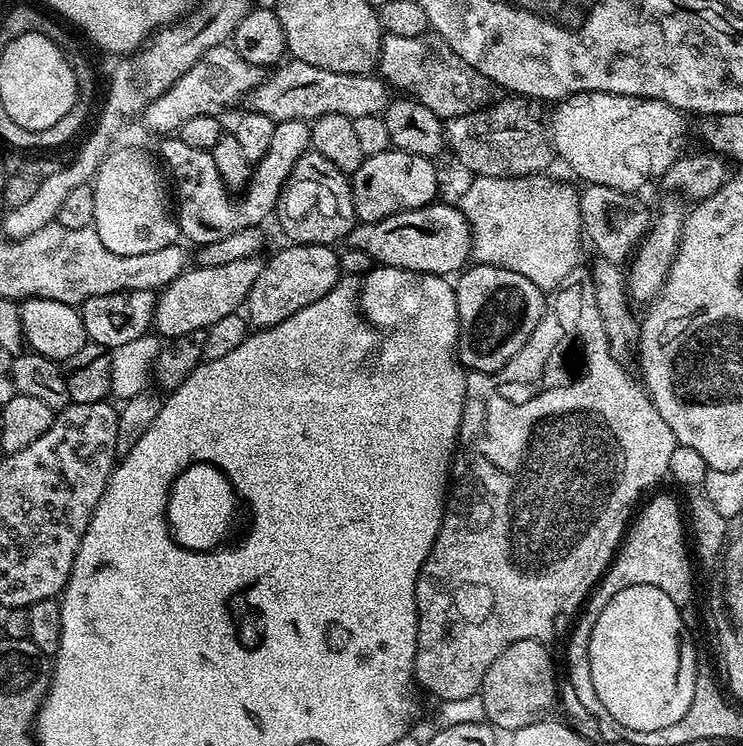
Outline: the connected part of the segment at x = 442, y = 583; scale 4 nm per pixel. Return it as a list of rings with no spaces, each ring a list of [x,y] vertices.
[[[578,266],[573,272],[566,274],[566,278],[562,278],[562,282],[551,293],[538,326],[534,326],[522,350],[518,350],[518,354],[514,354],[514,358],[510,358],[506,366],[502,366],[497,372],[467,373],[460,438],[450,469],[444,522],[416,583],[416,611],[420,613],[416,643],[416,682],[423,691],[425,688],[426,691],[433,692],[437,701],[477,695],[486,670],[490,670],[490,662],[494,662],[494,658],[498,658],[498,654],[502,654],[506,646],[519,640],[552,642],[556,636],[558,618],[563,614],[571,617],[579,613],[584,601],[588,599],[588,593],[607,572],[608,565],[626,535],[630,517],[641,503],[640,495],[668,476],[670,454],[674,454],[677,445],[674,434],[670,426],[666,426],[662,414],[658,414],[643,387],[637,381],[635,384],[624,372],[627,372],[625,365],[614,362],[610,354],[610,342],[602,326],[602,314],[598,314],[598,298],[594,298],[589,269]]]

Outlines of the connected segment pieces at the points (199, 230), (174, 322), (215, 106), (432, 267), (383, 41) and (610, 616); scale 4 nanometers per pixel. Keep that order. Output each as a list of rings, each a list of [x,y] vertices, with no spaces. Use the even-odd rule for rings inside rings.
[[[281,120],[276,125],[270,146],[261,160],[255,161],[251,169],[251,180],[243,189],[241,200],[232,201],[217,170],[206,172],[206,166],[190,166],[190,158],[182,158],[184,144],[174,138],[164,138],[160,144],[160,156],[168,167],[170,175],[176,179],[174,192],[174,215],[178,221],[178,232],[189,245],[199,246],[230,238],[243,228],[255,228],[263,225],[267,216],[271,217],[280,200],[280,191],[292,172],[294,162],[312,146],[312,129],[306,120]],[[192,243],[192,244],[191,244]]]
[[[247,256],[226,266],[189,267],[156,296],[154,328],[161,337],[185,336],[194,330],[207,330],[221,318],[235,316],[245,307],[248,291],[254,286],[262,264],[256,256]]]
[[[219,44],[206,50],[182,78],[170,85],[157,100],[152,100],[144,109],[142,119],[150,131],[172,134],[195,116],[219,117],[219,112],[226,111],[239,100],[241,103],[265,78],[265,69],[246,62],[228,44]]]
[[[433,202],[414,210],[390,214],[390,218],[382,218],[378,222],[358,222],[346,237],[347,247],[362,250],[362,254],[386,268],[451,277],[451,272],[459,273],[469,263],[472,231],[464,213],[455,203],[440,203]]]
[[[384,34],[380,38],[378,72],[397,93],[407,94],[426,110],[434,110],[441,120],[449,120],[462,114],[477,112],[493,103],[494,85],[472,64],[451,50],[439,56],[424,38],[402,38],[399,34]]]
[[[635,584],[626,590],[618,590],[618,594],[614,594],[614,598],[608,603],[606,610],[602,610],[602,614],[598,614],[598,622],[594,622],[594,630],[590,634],[588,669],[595,699],[608,711],[607,715],[616,723],[626,726],[630,730],[662,730],[662,726],[671,726],[673,722],[678,722],[678,718],[682,718],[682,714],[686,714],[686,710],[690,710],[690,702],[694,698],[698,654],[696,656],[692,636],[688,633],[688,628],[680,616],[683,616],[681,609],[677,608],[675,602],[666,594],[662,594],[662,590],[654,584]]]

